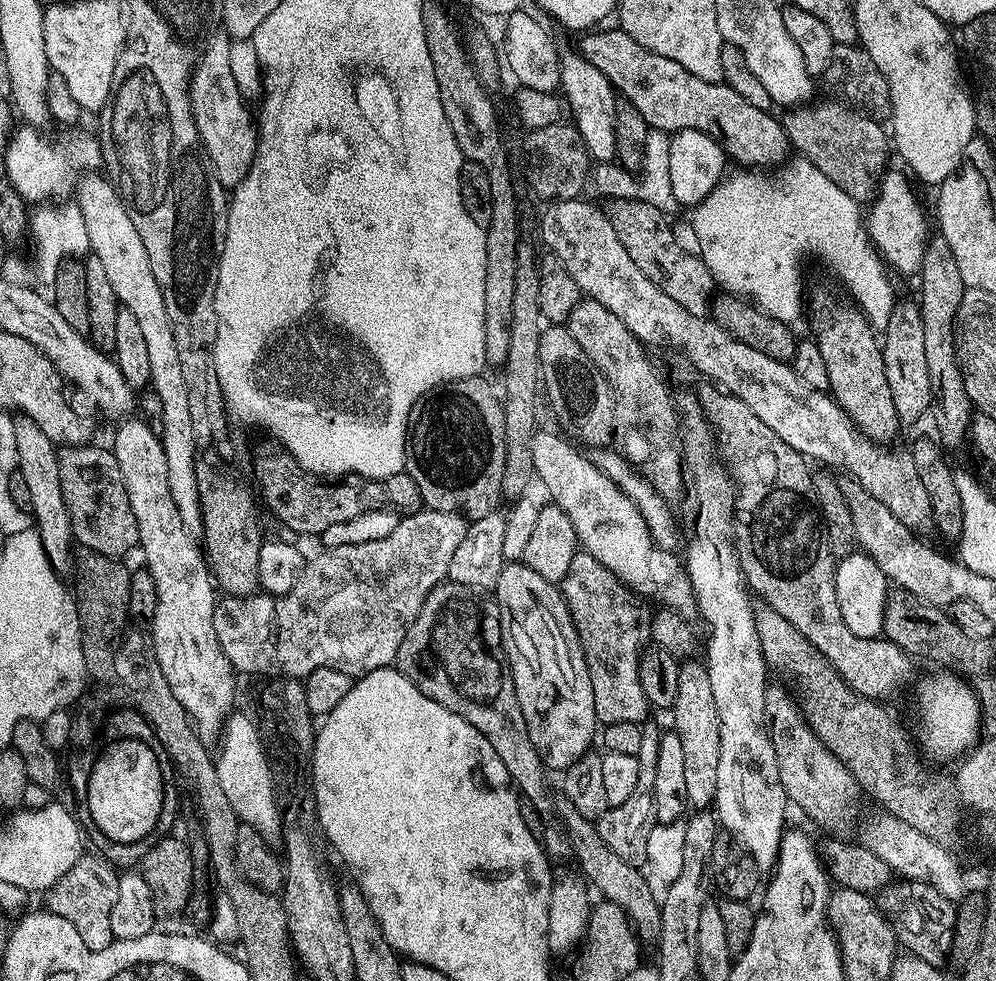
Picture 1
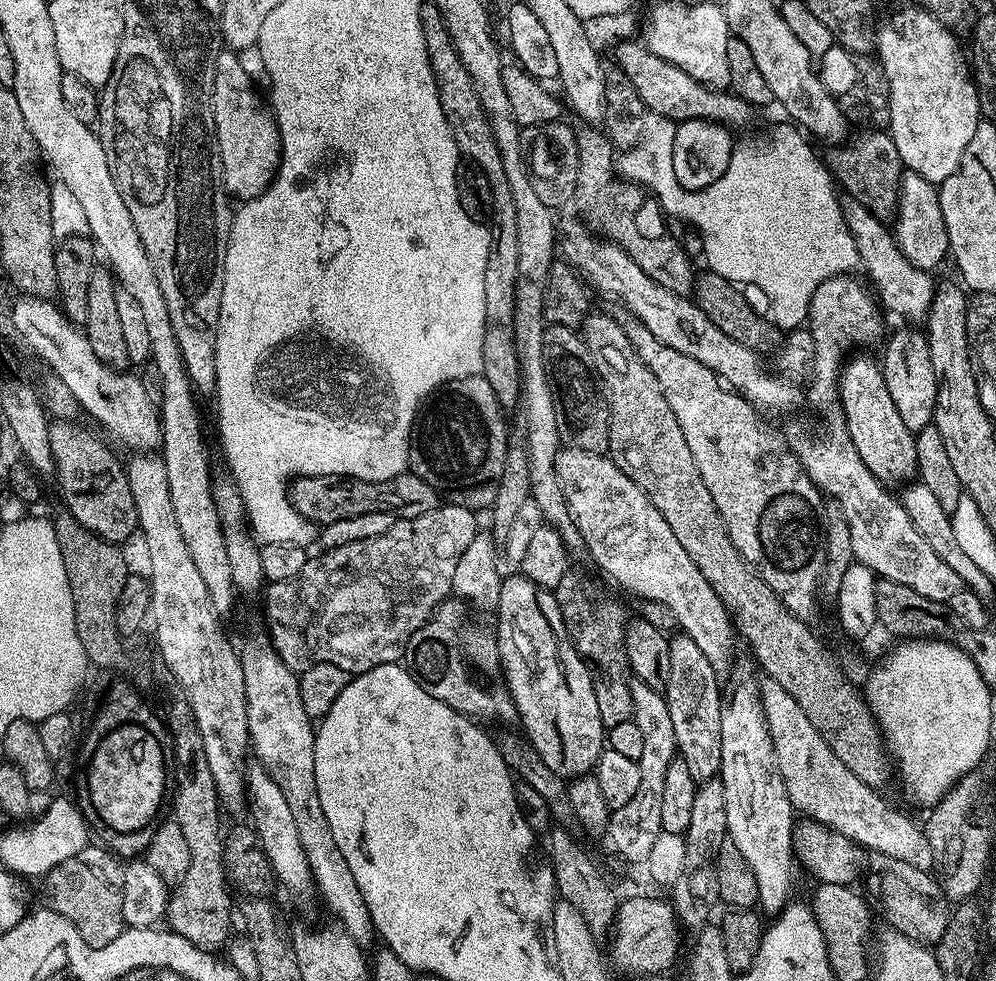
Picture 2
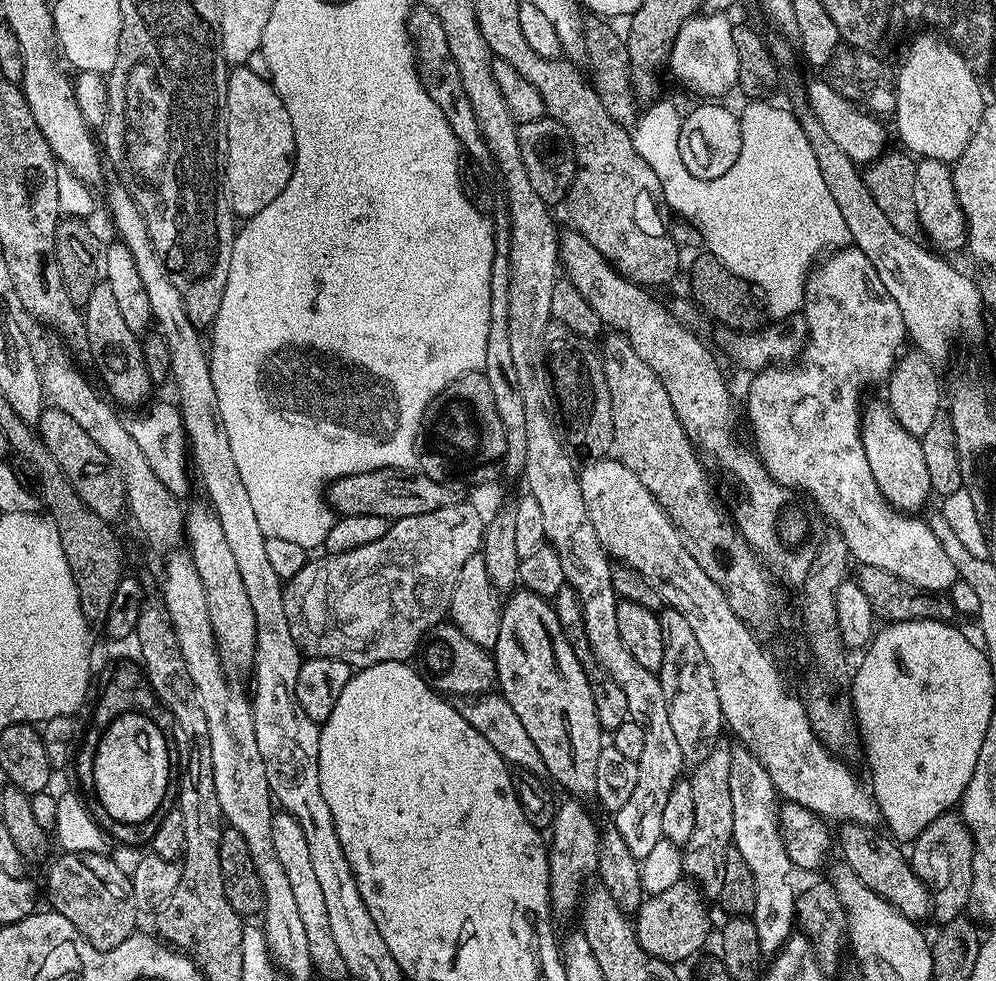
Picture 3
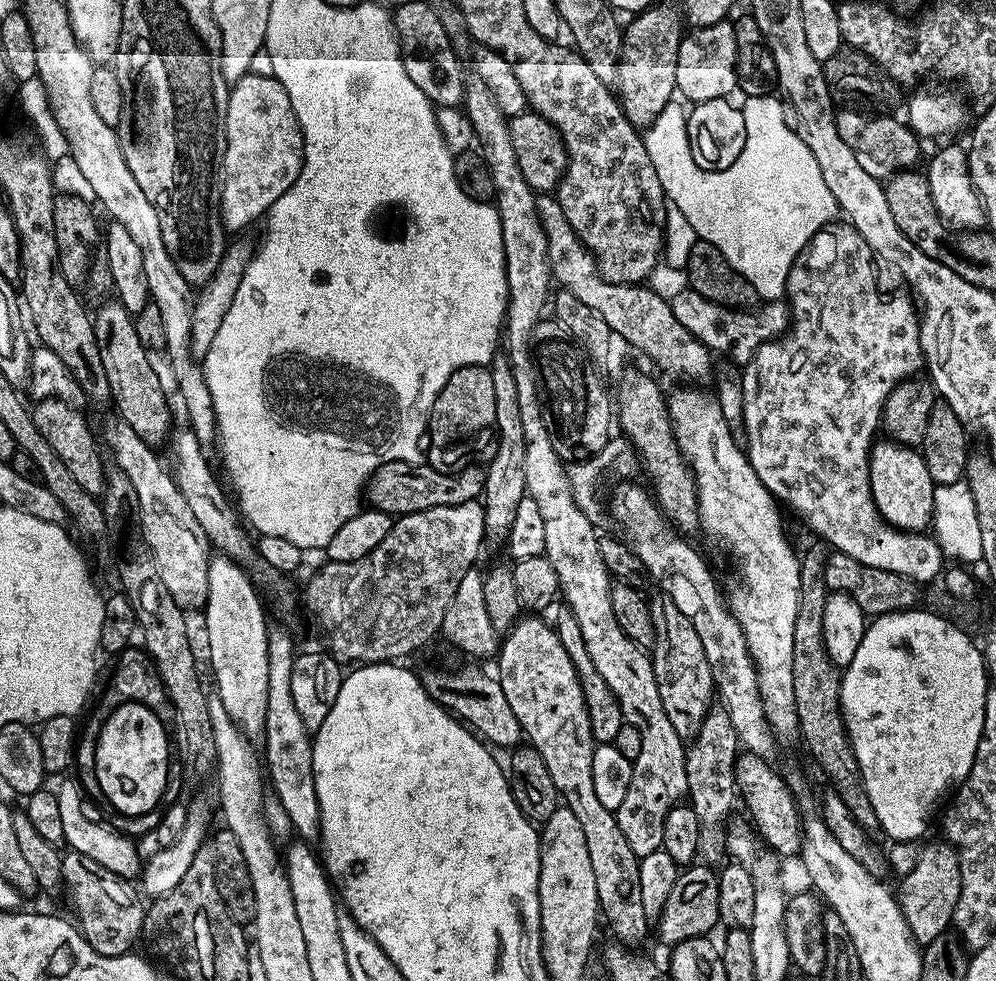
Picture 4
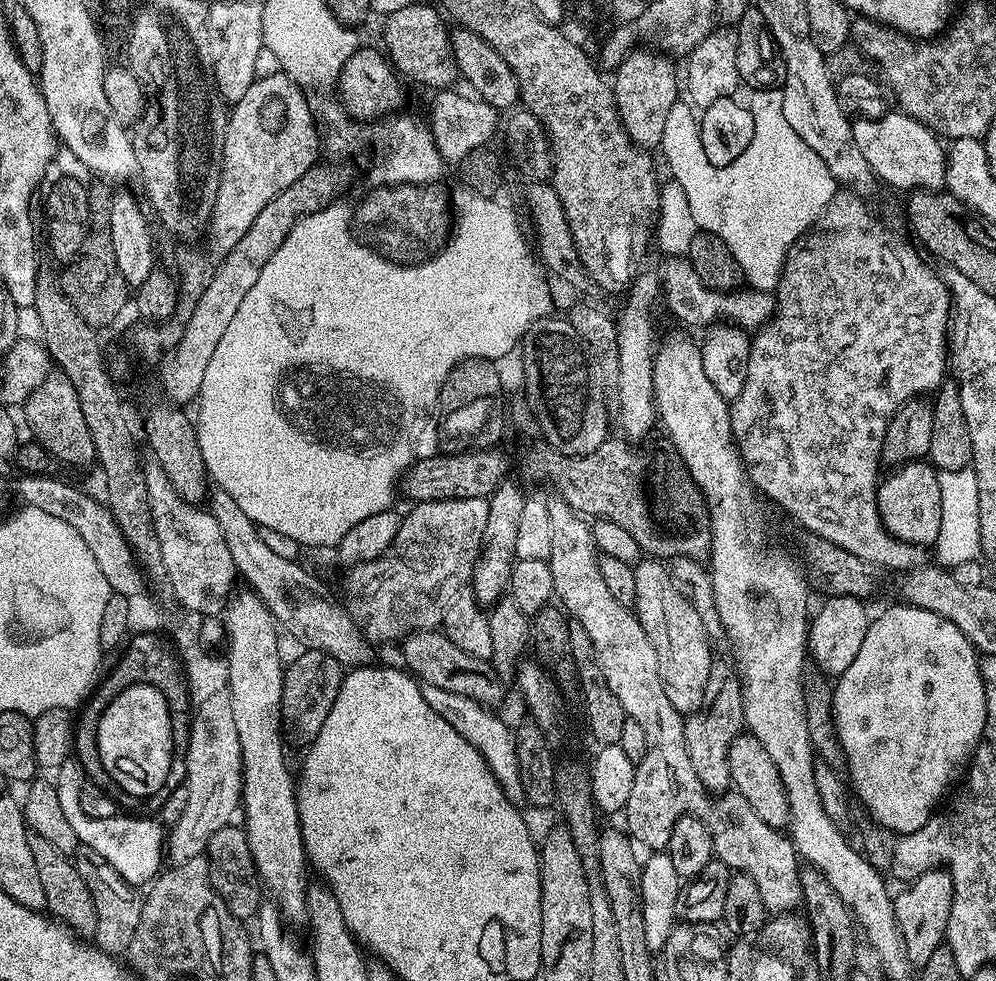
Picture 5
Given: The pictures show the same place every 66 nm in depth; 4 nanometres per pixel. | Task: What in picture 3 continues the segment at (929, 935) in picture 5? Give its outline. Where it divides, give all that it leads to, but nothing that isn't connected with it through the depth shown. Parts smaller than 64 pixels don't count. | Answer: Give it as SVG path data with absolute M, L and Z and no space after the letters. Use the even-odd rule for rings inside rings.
M949 810L934 818L934 822L930 822L930 826L926 826L926 830L922 830L922 834L916 837L911 848L912 869L932 894L932 916L935 923L942 925L950 922L967 909L970 898L972 863L976 849L970 830L955 811Z

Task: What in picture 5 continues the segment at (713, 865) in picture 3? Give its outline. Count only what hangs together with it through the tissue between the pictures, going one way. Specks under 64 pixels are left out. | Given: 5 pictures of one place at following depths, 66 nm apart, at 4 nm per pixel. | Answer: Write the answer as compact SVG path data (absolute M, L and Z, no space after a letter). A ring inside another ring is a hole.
M739 683L724 684L711 693L703 714L692 714L684 720L684 741L694 762L694 772L709 793L720 794L732 783L730 774L730 742L741 735L744 722L744 690ZM708 712L708 713L707 713ZM705 715L705 716L704 716ZM725 787L725 788L724 788Z

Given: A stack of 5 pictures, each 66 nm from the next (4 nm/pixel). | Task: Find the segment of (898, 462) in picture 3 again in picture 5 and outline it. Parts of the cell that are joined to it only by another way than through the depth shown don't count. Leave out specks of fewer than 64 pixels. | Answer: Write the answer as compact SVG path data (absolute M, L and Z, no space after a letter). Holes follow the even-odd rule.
M923 459L911 464L901 464L893 476L879 481L876 490L876 505L884 529L903 544L916 544L927 549L935 545L938 530L942 530L942 490L937 469Z

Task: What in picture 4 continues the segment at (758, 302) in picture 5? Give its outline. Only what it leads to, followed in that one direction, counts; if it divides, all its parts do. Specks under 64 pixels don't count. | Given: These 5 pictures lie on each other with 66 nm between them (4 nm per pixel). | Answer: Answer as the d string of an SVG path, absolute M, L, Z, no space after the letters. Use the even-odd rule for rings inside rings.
M684 290L676 297L671 297L670 303L674 318L678 318L678 322L690 330L690 334L698 337L713 353L725 352L740 366L749 364L763 344L779 340L790 327L790 309L784 302L764 302L759 305L761 308L757 312L748 312L715 304L694 291Z

